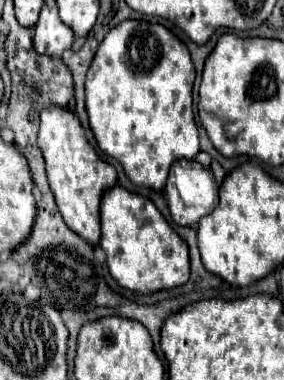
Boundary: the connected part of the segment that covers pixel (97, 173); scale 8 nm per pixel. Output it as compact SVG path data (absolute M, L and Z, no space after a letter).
M52 106L42 112L38 146L44 154L48 182L66 226L96 246L100 242L100 200L116 184L116 168L96 154L84 136L80 120L68 108Z

